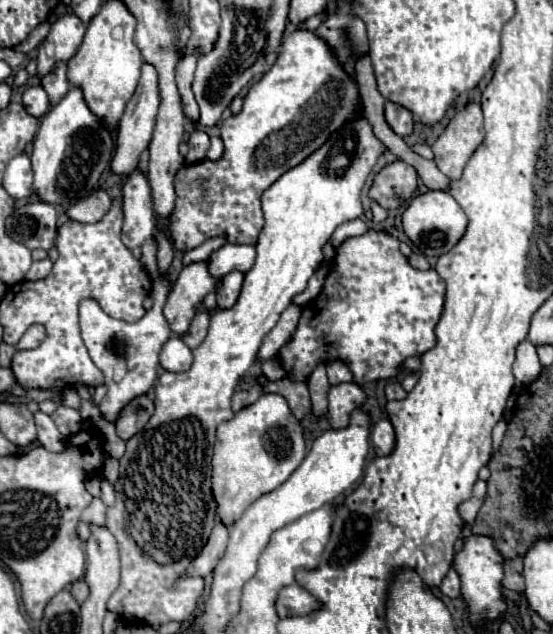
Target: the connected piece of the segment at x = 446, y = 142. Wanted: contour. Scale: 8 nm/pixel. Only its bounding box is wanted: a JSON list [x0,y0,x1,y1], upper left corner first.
[433,103,483,179]

